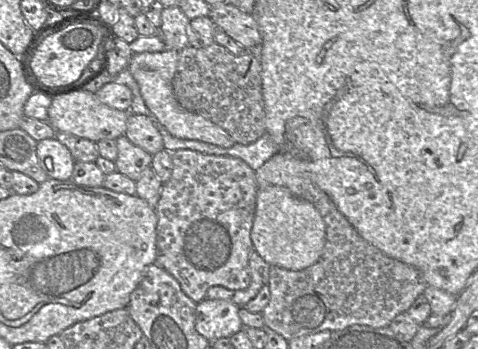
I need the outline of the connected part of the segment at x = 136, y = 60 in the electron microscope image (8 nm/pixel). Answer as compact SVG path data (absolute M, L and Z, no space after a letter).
M169 49L157 53L134 53L127 69L139 85L141 96L157 121L179 139L198 140L223 148L232 147L235 141L230 134L204 117L183 108L173 93L172 80L178 65L179 51Z

